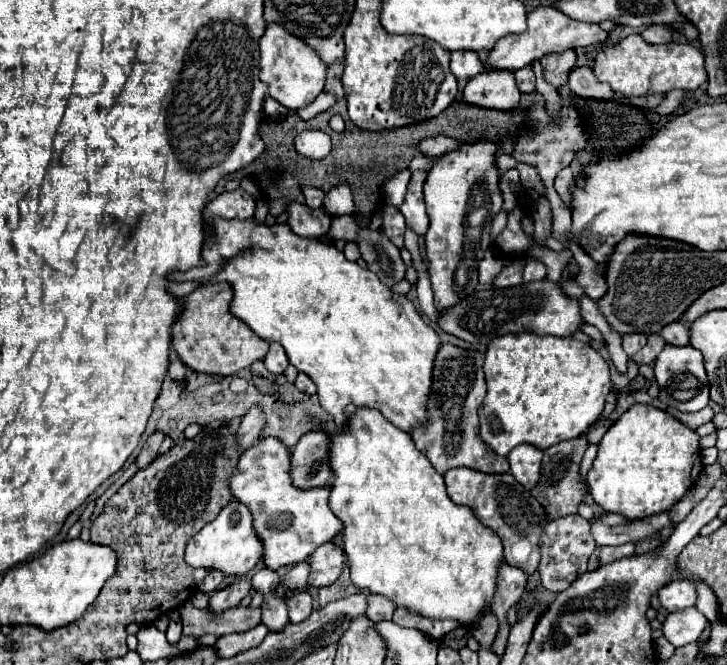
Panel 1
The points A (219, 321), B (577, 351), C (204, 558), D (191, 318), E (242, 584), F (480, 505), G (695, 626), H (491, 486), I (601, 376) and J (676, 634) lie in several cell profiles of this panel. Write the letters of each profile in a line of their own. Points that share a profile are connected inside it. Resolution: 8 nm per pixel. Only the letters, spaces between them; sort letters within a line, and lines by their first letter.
A D
B I
C
E
F H
G J

